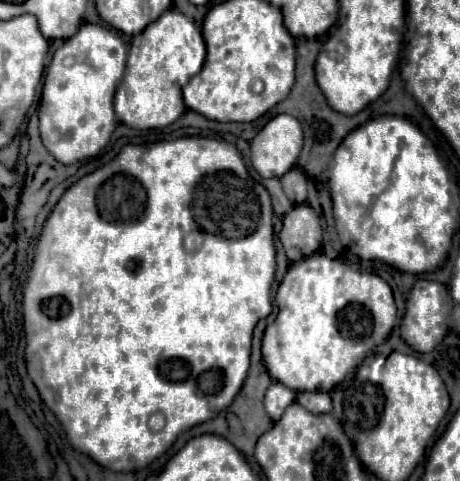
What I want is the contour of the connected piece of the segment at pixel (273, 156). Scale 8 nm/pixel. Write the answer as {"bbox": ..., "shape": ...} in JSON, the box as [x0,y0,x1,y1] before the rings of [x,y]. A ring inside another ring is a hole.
{"bbox":[250,114,302,178],"shape":[[[278,114],[250,142],[252,166],[262,178],[280,178],[302,150],[302,126],[294,116]]]}

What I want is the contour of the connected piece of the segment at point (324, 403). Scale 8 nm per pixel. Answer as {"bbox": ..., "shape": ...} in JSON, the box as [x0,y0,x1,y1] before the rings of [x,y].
{"bbox":[296,392,332,414],"shape":[[[298,392],[296,402],[308,408],[312,414],[326,414],[332,410],[332,400],[326,392]]]}

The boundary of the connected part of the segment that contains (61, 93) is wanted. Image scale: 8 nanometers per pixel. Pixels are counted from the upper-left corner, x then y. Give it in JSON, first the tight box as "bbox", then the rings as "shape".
{"bbox":[40,24,126,164],"shape":[[[84,24],[54,52],[48,66],[42,102],[40,136],[46,150],[62,164],[94,158],[110,140],[118,120],[112,108],[116,86],[126,66],[126,44],[120,34],[98,24]]]}

